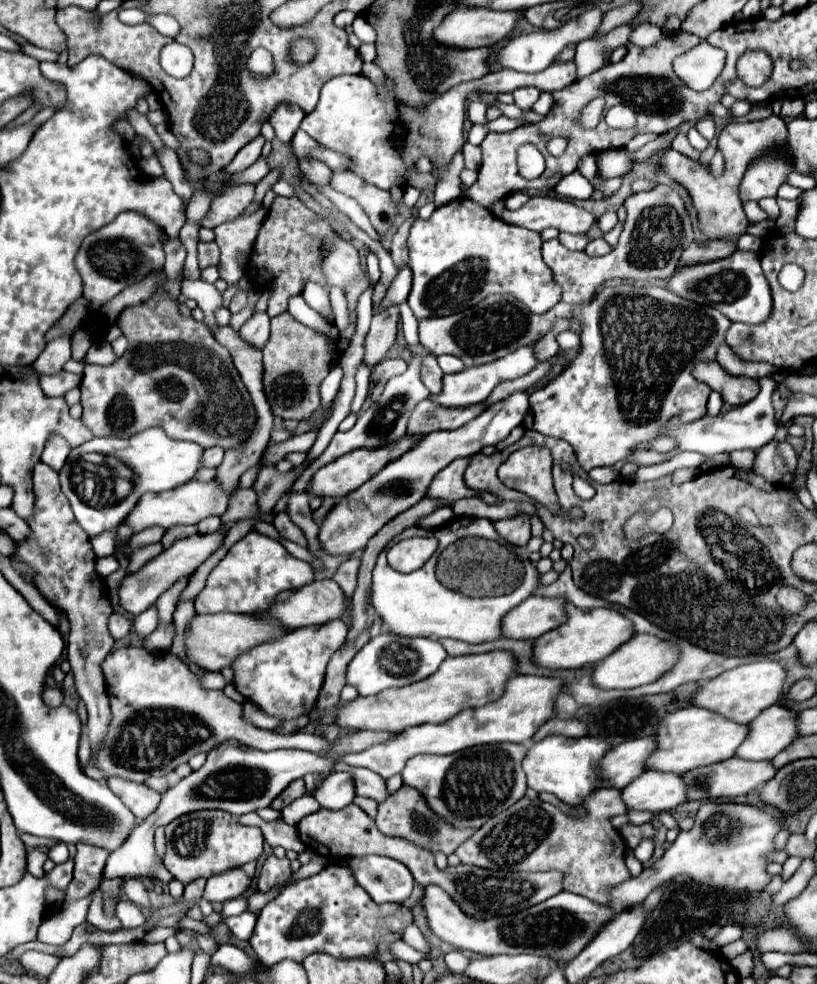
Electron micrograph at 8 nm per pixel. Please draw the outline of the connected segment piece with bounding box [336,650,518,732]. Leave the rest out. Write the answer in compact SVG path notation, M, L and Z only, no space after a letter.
M486 652L486 654L466 654L450 656L442 662L440 670L424 682L416 682L406 688L384 690L376 696L358 696L344 708L338 708L336 720L340 726L352 730L392 730L400 732L408 726L418 726L426 722L446 722L464 708L480 708L488 702L496 702L504 694L508 678L516 676L518 660L512 652Z

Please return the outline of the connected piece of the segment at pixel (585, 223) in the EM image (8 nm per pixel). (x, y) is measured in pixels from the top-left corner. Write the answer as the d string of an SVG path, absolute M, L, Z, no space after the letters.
M534 194L522 208L518 210L502 210L500 216L504 222L520 224L528 230L542 232L546 228L556 228L560 232L584 234L594 224L594 216L574 202L546 198L544 194Z

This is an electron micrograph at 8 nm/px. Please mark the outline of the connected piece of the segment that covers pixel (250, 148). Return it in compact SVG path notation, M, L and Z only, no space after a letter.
M258 136L258 138L254 138L252 142L248 142L248 144L236 154L236 158L224 168L224 172L236 174L236 172L242 172L242 170L246 170L248 166L252 166L252 164L260 158L260 152L262 152L264 142L266 142L264 136Z

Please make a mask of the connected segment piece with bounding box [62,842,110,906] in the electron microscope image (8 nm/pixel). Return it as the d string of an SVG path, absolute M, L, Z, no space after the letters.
M80 842L74 858L74 878L66 888L66 898L62 906L88 896L94 888L100 886L100 878L102 878L102 870L108 854L110 852L104 848L88 846L86 842Z

